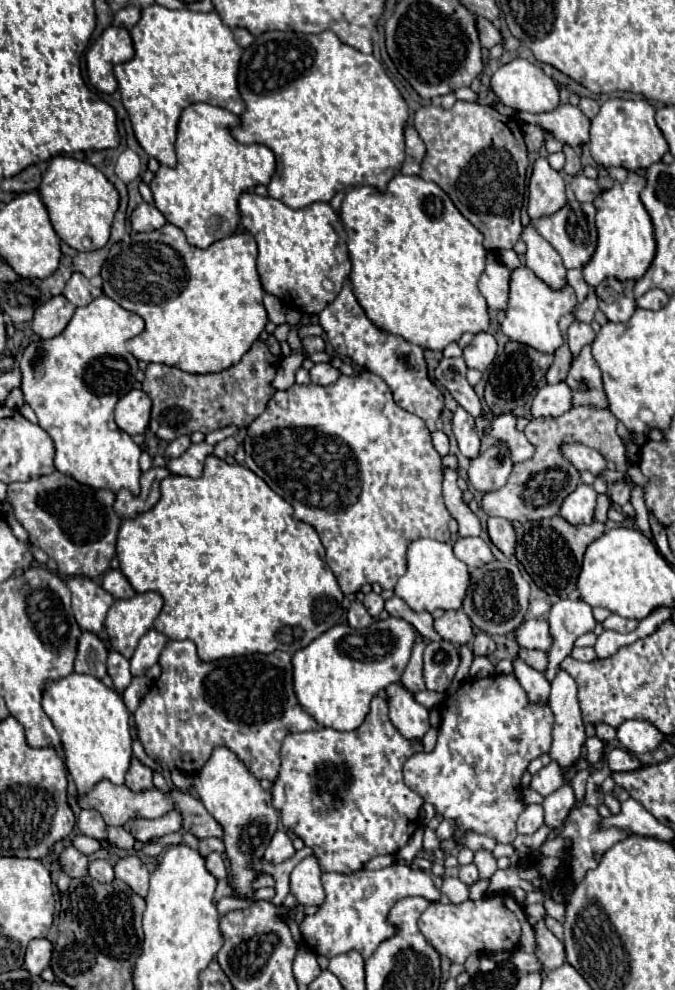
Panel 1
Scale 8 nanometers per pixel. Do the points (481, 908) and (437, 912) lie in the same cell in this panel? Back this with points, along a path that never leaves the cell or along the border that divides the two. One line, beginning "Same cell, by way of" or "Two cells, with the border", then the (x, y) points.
Same cell, by way of (471, 929), (447, 914)

